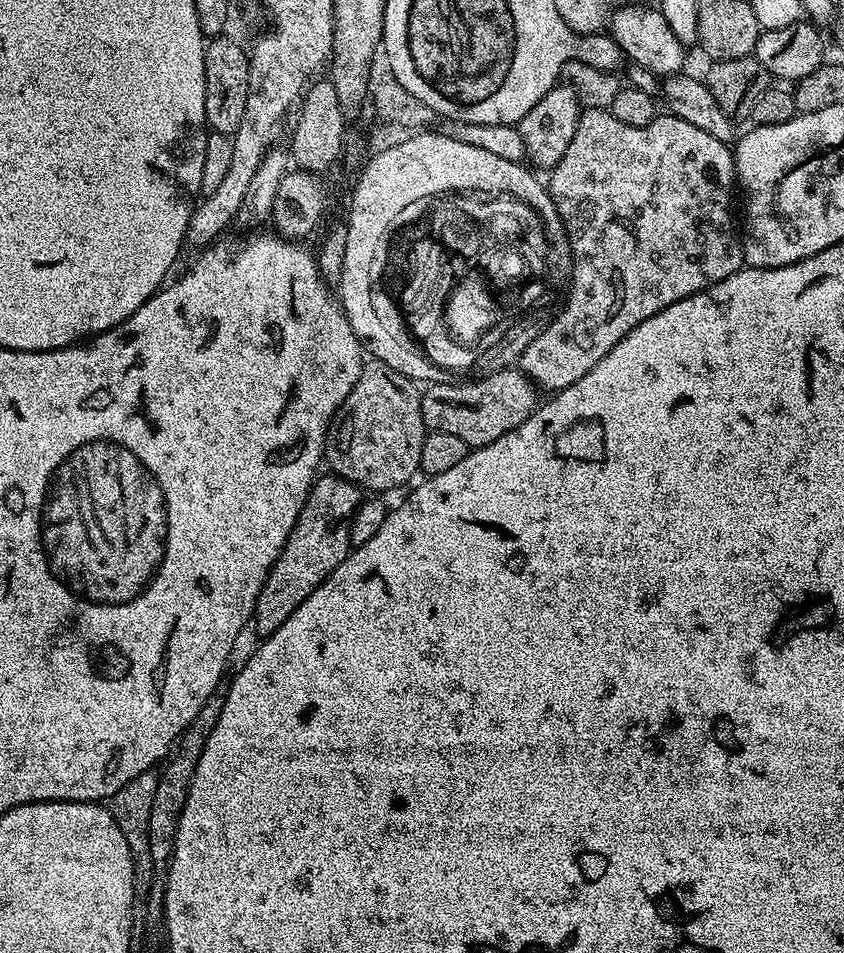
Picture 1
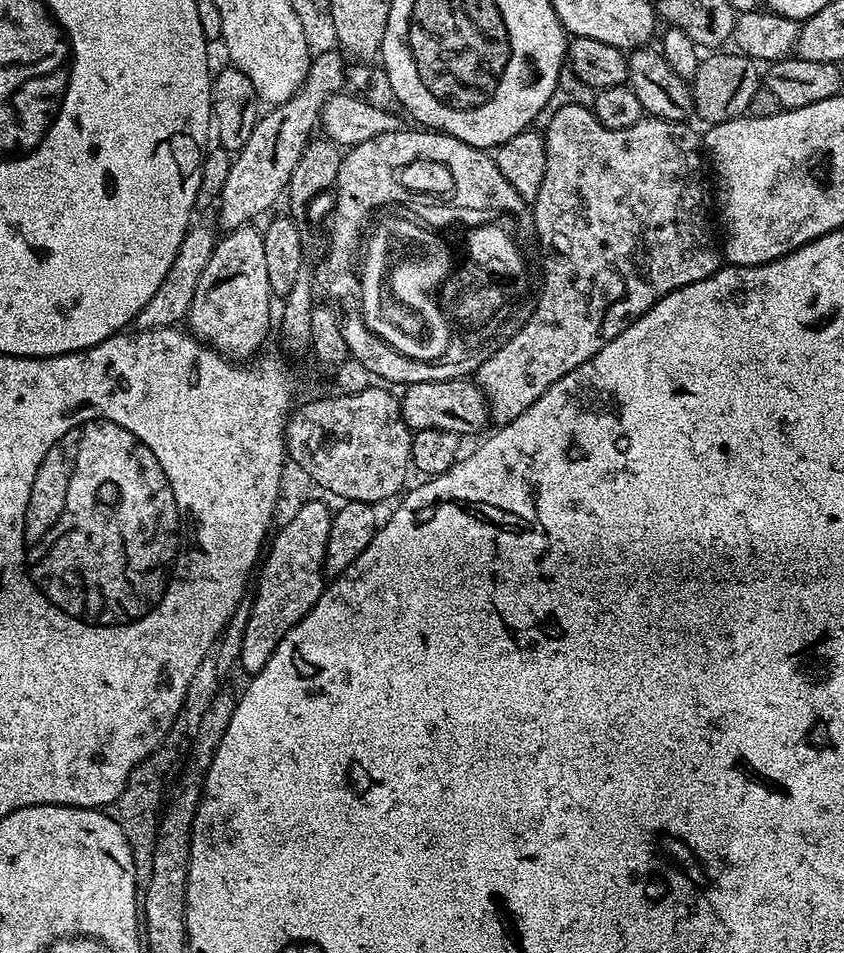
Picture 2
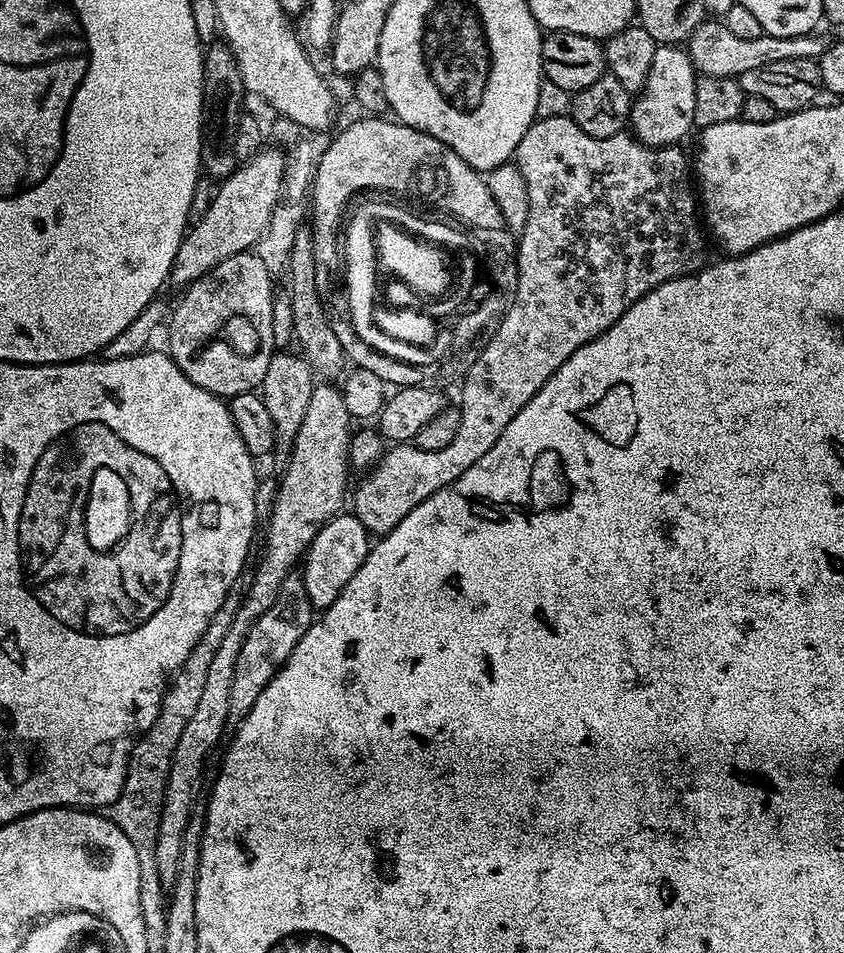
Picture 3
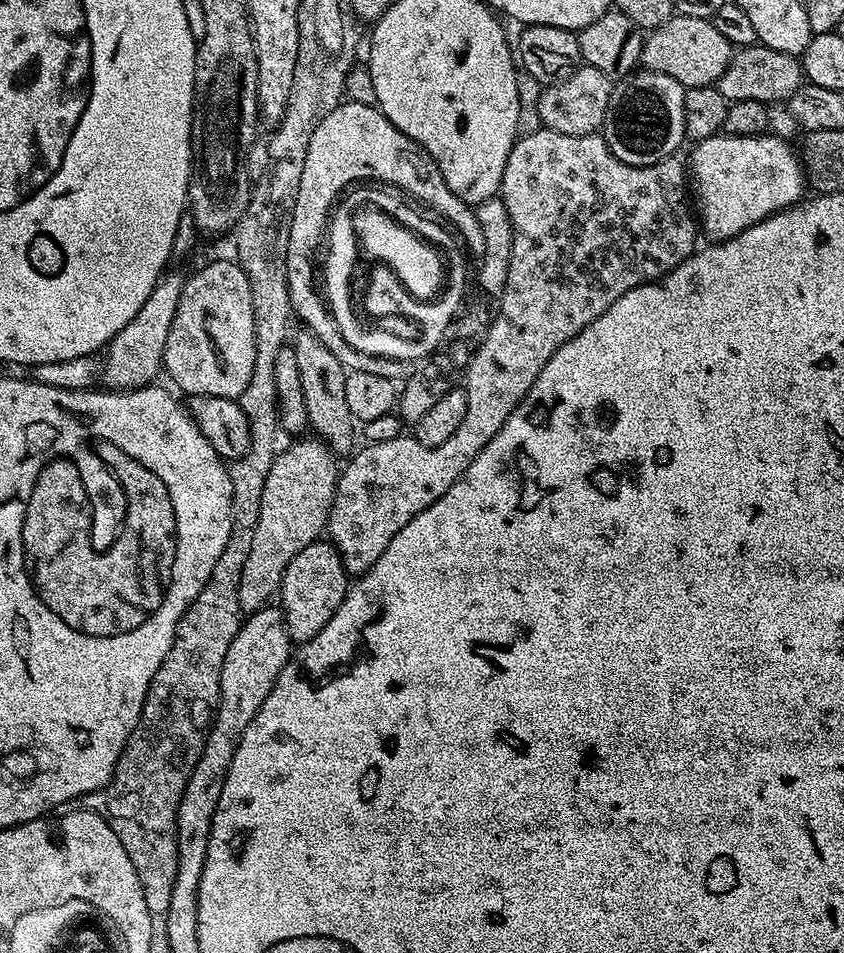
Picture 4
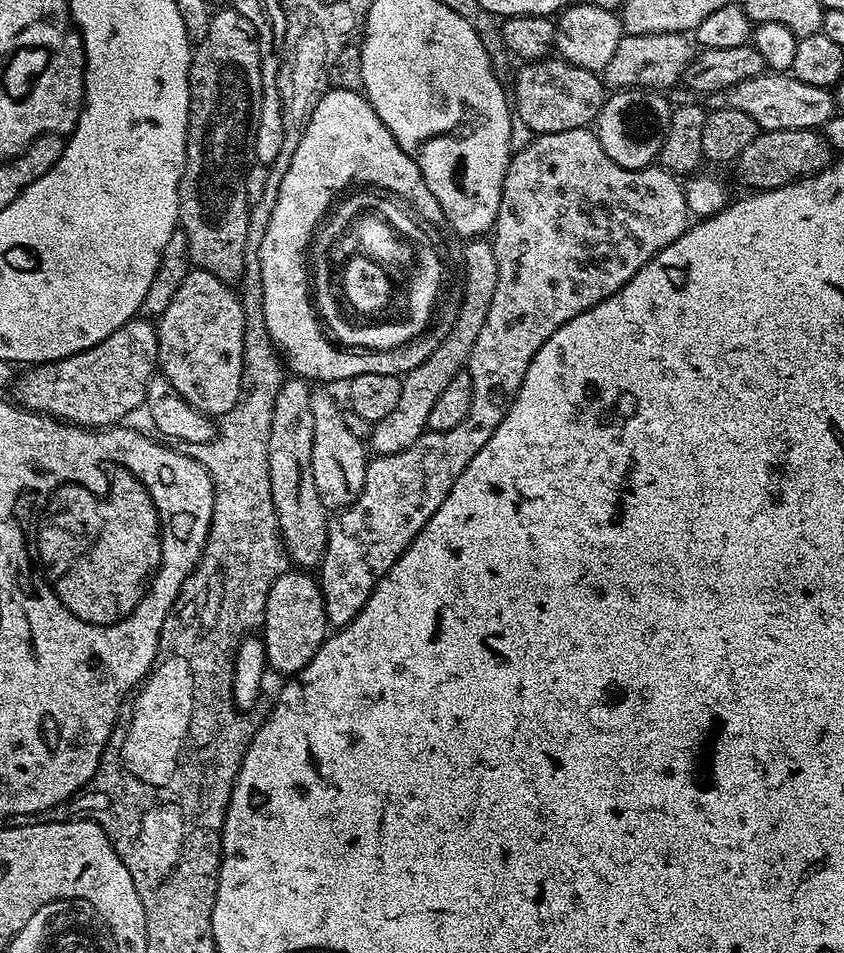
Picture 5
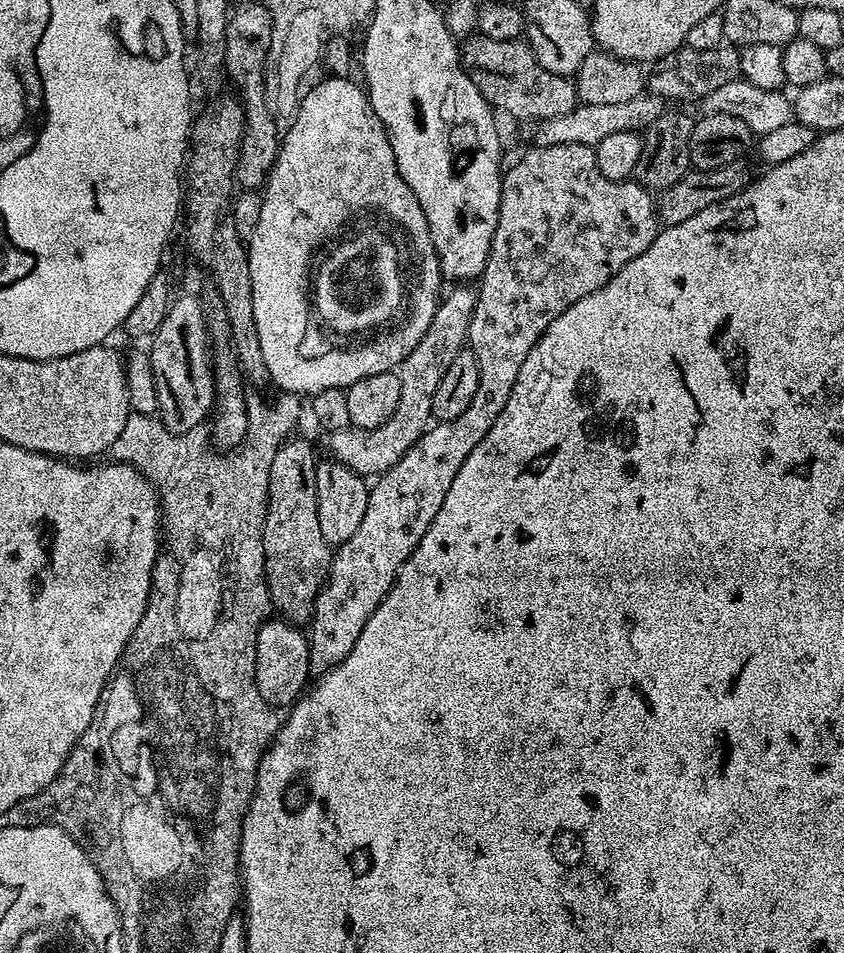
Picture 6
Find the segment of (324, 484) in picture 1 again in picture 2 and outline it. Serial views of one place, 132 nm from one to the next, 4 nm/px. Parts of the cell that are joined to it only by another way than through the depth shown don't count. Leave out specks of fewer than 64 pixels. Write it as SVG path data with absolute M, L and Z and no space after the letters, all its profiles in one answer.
M309 498L302 506L302 510L298 510L298 514L294 514L294 518L290 518L290 522L281 524L275 529L274 535L267 545L266 555L259 565L260 577L257 580L255 577L254 580L256 596L251 597L252 609L250 618L246 622L246 635L242 637L242 654L239 662L239 667L245 668L248 674L260 672L262 666L266 666L266 662L270 662L270 654L274 654L274 650L278 650L278 642L282 642L282 638L286 638L286 634L290 634L290 630L294 626L298 626L298 622L302 622L302 618L306 618L306 614L310 614L310 610L318 602L320 595L324 593L326 587L324 559L326 558L327 543L330 542L330 528L334 512L331 507L328 509L322 501L316 499Z

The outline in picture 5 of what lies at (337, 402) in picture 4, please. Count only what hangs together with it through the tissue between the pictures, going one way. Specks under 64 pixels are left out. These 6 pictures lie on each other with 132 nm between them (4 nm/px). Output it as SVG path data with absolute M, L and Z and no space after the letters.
M313 391L310 410L314 414L312 465L314 486L318 486L318 498L322 498L324 507L329 510L348 508L356 501L358 494L362 494L370 459L369 449L361 437L355 436L346 427L345 409L336 405L336 400L330 393Z

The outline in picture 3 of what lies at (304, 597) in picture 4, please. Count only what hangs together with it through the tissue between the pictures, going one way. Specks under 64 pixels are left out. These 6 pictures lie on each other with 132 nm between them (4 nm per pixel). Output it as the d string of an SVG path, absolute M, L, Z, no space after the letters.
M355 514L335 516L320 527L318 534L310 542L308 551L302 556L304 585L313 609L329 608L334 598L338 598L338 594L346 590L346 582L350 582L350 578L358 574L358 566L362 566L368 556L369 547L370 534L360 525L360 519Z

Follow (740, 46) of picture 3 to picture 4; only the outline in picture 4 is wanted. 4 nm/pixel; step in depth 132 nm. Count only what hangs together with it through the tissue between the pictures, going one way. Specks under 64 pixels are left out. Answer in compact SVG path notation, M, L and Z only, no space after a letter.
M679 13L645 37L640 61L647 71L667 74L685 89L690 89L707 84L715 85L731 62L733 51L733 44L722 38L711 19Z

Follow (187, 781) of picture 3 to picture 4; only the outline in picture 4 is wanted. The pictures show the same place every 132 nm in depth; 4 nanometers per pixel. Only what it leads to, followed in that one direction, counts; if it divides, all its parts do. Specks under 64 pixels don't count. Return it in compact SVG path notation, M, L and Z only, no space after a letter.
M304 438L293 439L296 441L285 452L284 449L277 451L262 486L262 506L258 506L258 522L250 538L250 554L246 554L246 566L242 566L238 586L238 602L244 614L265 607L271 601L268 599L279 593L286 566L290 566L294 554L321 539L328 527L338 479L337 457L319 438L300 439Z

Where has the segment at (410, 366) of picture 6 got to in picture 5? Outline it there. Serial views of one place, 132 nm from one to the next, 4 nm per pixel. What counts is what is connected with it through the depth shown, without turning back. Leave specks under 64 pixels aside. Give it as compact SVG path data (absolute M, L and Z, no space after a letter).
M472 238L465 244L468 245L464 248L462 299L460 302L460 311L456 313L454 326L450 330L450 334L446 334L446 338L442 338L442 346L438 346L438 350L434 350L434 354L430 354L430 358L426 358L426 362L422 362L422 366L410 370L403 376L400 381L402 394L398 394L398 406L394 406L394 410L390 410L390 414L386 414L386 418L382 418L377 424L372 425L370 448L376 456L398 454L402 450L414 446L414 442L418 442L418 438L424 435L428 427L430 410L434 406L434 402L438 402L438 397L441 396L442 390L446 390L446 386L450 386L450 378L454 378L467 365L468 359L470 358L470 350L474 346L479 332L482 330L482 325L486 323L486 314L490 310L491 300L494 299L494 286L498 286L498 258L492 249L491 239Z

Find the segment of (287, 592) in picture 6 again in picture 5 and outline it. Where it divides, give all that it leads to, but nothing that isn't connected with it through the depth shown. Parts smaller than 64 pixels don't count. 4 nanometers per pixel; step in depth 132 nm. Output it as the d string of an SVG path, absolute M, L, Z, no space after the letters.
M303 378L285 379L283 386L278 390L278 398L274 398L274 418L270 422L270 450L268 457L270 458L270 490L272 491L272 504L276 507L276 526L279 529L279 538L282 541L282 547L289 561L297 569L312 570L319 565L320 560L324 557L326 550L326 538L328 537L328 522L330 519L329 509L324 507L322 498L318 498L318 486L314 486L314 466L312 465L312 447L314 446L314 414L310 410L310 402L312 401L313 389L310 387L309 381Z

